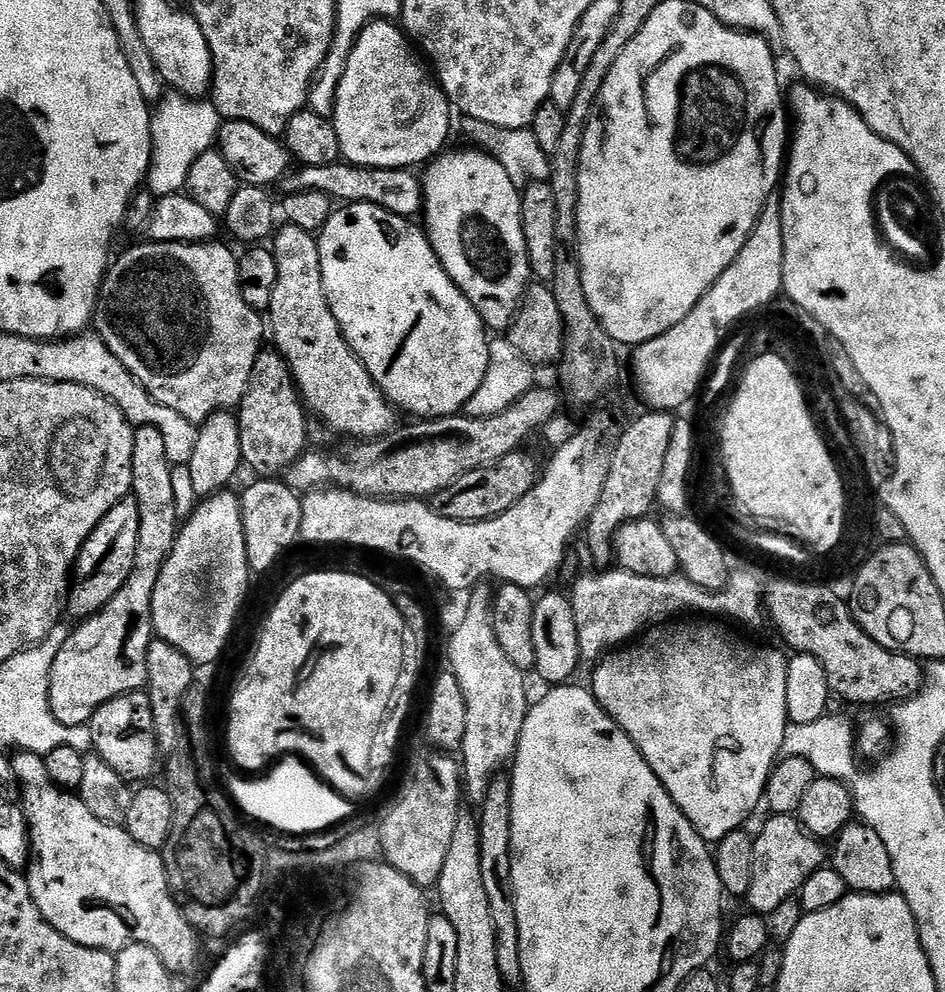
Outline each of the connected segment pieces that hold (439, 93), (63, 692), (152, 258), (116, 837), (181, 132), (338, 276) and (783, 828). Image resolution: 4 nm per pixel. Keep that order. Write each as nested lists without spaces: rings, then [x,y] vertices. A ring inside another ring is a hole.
[[[374,20],[360,31],[360,37],[352,47],[344,73],[338,82],[336,105],[333,106],[330,117],[340,143],[340,155],[347,163],[356,164],[359,168],[412,170],[417,167],[415,164],[427,165],[445,151],[444,143],[452,132],[454,109],[435,75],[426,64],[424,69],[423,63],[425,61],[414,51],[403,27],[397,26],[393,21]]]
[[[139,426],[134,432],[134,450],[132,451],[132,490],[130,493],[131,499],[135,500],[137,506],[137,514],[140,516],[138,522],[138,546],[136,547],[136,557],[134,558],[134,566],[132,572],[126,578],[126,582],[118,594],[114,594],[108,602],[106,602],[103,609],[100,612],[95,612],[94,615],[87,617],[83,622],[75,629],[74,627],[69,631],[66,642],[62,646],[62,650],[58,650],[58,654],[54,658],[52,663],[52,669],[48,675],[48,705],[52,711],[52,719],[57,724],[66,726],[67,728],[78,728],[87,725],[92,719],[92,713],[100,708],[106,702],[110,702],[114,698],[124,696],[127,692],[141,691],[147,685],[148,682],[148,645],[150,643],[149,637],[144,637],[146,634],[152,632],[152,595],[154,594],[154,586],[156,585],[156,579],[160,573],[160,568],[164,564],[164,558],[171,551],[172,543],[176,540],[176,533],[178,531],[178,517],[176,514],[176,503],[174,502],[173,486],[172,486],[172,469],[173,465],[168,463],[166,458],[165,443],[162,442],[162,438],[158,434],[158,430],[154,430],[152,426]]]
[[[147,242],[148,244],[136,244],[133,248],[128,248],[120,257],[113,259],[109,263],[107,272],[104,273],[104,280],[100,283],[100,293],[96,295],[96,308],[94,311],[94,332],[99,336],[100,340],[108,347],[110,354],[114,354],[114,358],[118,358],[118,362],[122,362],[122,366],[126,366],[126,370],[132,375],[132,377],[144,387],[150,395],[154,397],[156,401],[162,406],[170,406],[170,410],[178,410],[178,414],[182,414],[182,418],[186,418],[191,424],[201,425],[206,418],[210,418],[215,412],[223,412],[225,410],[232,410],[239,405],[241,398],[244,396],[244,392],[248,388],[248,382],[250,380],[250,370],[254,368],[254,362],[258,358],[258,354],[262,350],[262,344],[260,344],[260,320],[262,324],[261,313],[255,312],[250,306],[246,306],[246,302],[242,302],[242,294],[239,290],[239,278],[238,278],[238,264],[237,253],[232,253],[226,245],[220,244],[221,242],[205,242],[203,244],[165,244],[163,242]]]
[[[21,750],[17,751],[11,757],[10,765],[12,767],[12,775],[18,781],[18,784],[20,780],[20,796],[24,799],[22,820],[26,825],[26,836],[30,844],[32,840],[32,857],[28,860],[28,876],[26,875],[28,892],[32,896],[32,901],[38,906],[38,910],[46,923],[54,926],[54,930],[61,932],[70,942],[78,942],[87,948],[101,948],[115,954],[128,944],[141,944],[142,946],[148,946],[161,959],[161,962],[163,962],[170,973],[177,974],[177,972],[190,971],[195,966],[196,959],[200,956],[200,943],[202,943],[202,940],[196,929],[189,926],[186,922],[184,915],[180,912],[180,908],[177,907],[175,900],[172,898],[172,892],[168,888],[168,872],[164,868],[163,855],[151,848],[138,846],[138,842],[134,842],[134,838],[130,838],[127,828],[119,824],[107,824],[104,821],[100,821],[86,808],[79,795],[63,788],[57,788],[48,779],[46,766],[39,755]]]
[[[179,94],[166,96],[155,105],[152,112],[152,160],[148,167],[146,188],[156,198],[174,196],[185,191],[190,166],[194,166],[194,161],[215,145],[222,123],[219,110],[211,102],[201,102]]]
[[[344,204],[337,207],[333,211],[332,217],[326,222],[326,226],[318,233],[322,286],[326,290],[326,302],[342,330],[346,342],[352,347],[353,354],[360,359],[373,382],[380,387],[380,393],[385,396],[389,404],[395,406],[399,411],[401,408],[402,411],[409,412],[412,418],[454,416],[466,406],[466,402],[470,402],[470,398],[474,398],[474,390],[478,390],[478,386],[482,386],[482,378],[486,378],[490,336],[482,318],[476,313],[474,306],[466,298],[466,294],[462,294],[460,287],[446,274],[427,235],[412,224],[415,223],[411,219],[395,216],[373,204]]]
[[[772,814],[768,818],[752,842],[752,877],[746,902],[756,914],[778,910],[784,900],[791,900],[799,893],[810,874],[826,864],[825,845],[815,836],[808,835],[795,815]]]

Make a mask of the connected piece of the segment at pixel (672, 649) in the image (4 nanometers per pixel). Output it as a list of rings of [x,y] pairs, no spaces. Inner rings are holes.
[[[680,618],[675,622],[664,622],[659,626],[649,627],[635,641],[636,648],[629,647],[627,649],[629,658],[640,659],[640,664],[624,664],[623,658],[619,656],[621,654],[619,651],[609,651],[593,667],[597,668],[592,672],[592,684],[590,683],[590,691],[596,697],[597,704],[632,739],[634,746],[638,746],[638,750],[642,754],[642,758],[646,758],[650,770],[654,770],[654,774],[660,779],[662,786],[670,794],[670,798],[680,807],[682,814],[692,823],[696,833],[705,842],[719,842],[726,838],[726,834],[743,829],[745,827],[744,819],[756,807],[761,807],[762,801],[765,799],[768,776],[781,755],[782,738],[790,723],[786,714],[788,656],[784,652],[783,654],[775,652],[772,648],[755,648],[754,645],[747,644],[746,641],[739,640],[736,636],[731,636],[723,626],[725,627],[723,623],[713,622],[708,618]]]

